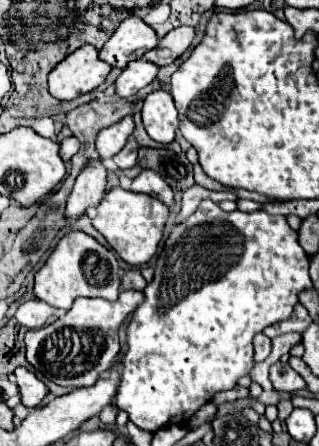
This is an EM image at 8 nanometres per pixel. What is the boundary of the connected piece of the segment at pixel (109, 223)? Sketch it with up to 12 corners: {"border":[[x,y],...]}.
{"border":[[114,187],[92,225],[132,267],[156,253],[168,207]]}

